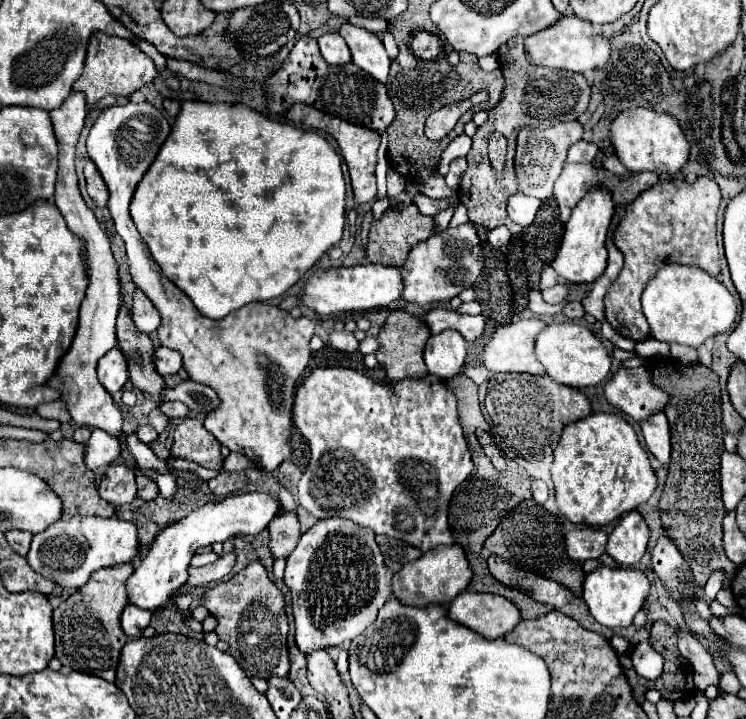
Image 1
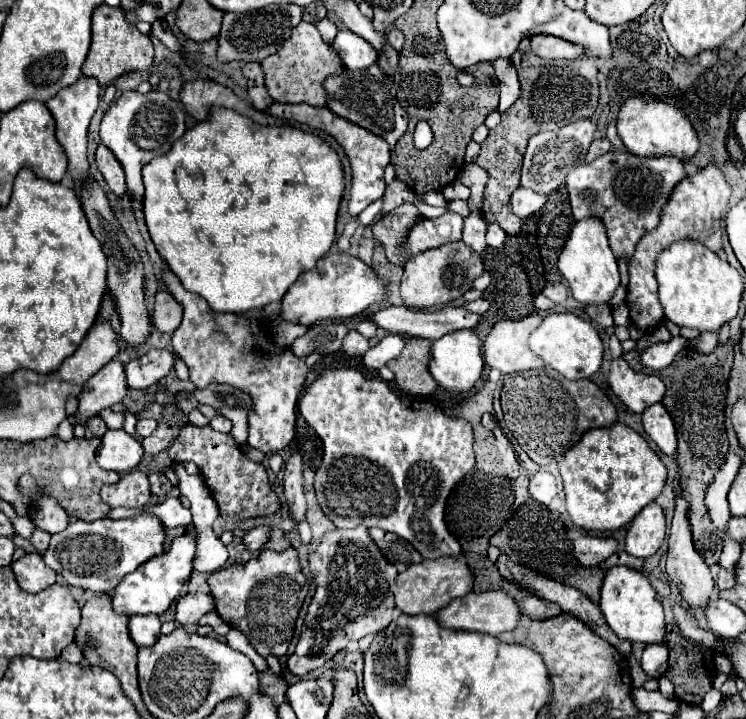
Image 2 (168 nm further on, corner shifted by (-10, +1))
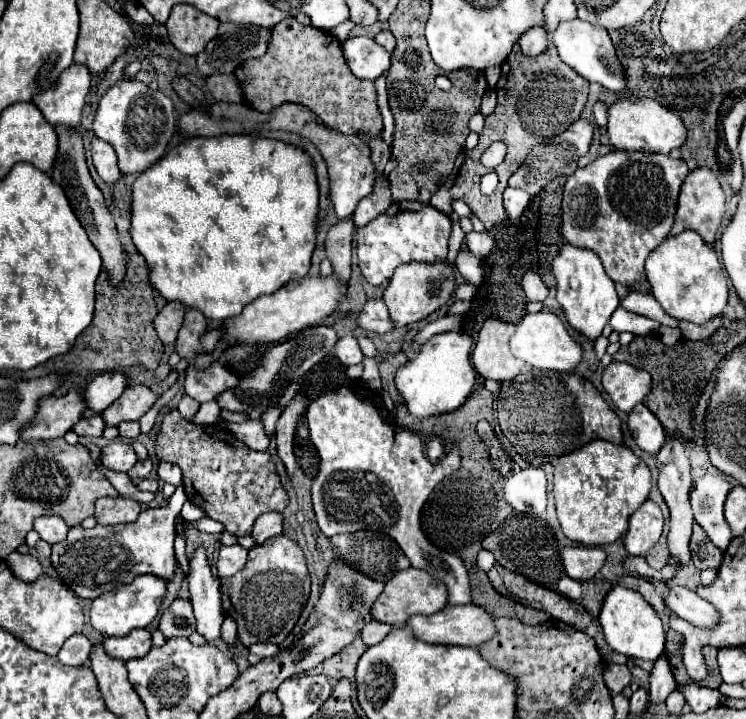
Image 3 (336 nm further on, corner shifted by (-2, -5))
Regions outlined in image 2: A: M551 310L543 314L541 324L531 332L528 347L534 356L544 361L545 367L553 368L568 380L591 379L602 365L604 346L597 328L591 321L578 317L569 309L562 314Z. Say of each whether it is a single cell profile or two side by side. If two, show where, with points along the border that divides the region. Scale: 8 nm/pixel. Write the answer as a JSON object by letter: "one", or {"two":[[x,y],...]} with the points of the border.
{"A":"one"}

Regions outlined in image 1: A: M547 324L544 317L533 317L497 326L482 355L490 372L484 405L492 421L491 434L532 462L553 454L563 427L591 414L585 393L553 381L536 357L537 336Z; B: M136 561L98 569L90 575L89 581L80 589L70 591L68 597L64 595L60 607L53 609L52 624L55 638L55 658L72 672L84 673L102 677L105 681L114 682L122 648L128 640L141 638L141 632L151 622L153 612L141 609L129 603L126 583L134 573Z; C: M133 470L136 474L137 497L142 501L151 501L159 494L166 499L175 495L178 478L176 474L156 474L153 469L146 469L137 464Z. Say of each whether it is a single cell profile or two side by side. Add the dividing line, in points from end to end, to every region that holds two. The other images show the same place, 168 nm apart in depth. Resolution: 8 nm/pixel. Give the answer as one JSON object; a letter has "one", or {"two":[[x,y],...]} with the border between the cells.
{"A":{"two":[[490,373],[493,371],[517,371],[534,375],[545,374]]},"B":{"two":[[128,601],[119,616],[121,629],[128,639]]},"C":{"two":[[136,474],[146,474],[155,483],[159,493]]}}

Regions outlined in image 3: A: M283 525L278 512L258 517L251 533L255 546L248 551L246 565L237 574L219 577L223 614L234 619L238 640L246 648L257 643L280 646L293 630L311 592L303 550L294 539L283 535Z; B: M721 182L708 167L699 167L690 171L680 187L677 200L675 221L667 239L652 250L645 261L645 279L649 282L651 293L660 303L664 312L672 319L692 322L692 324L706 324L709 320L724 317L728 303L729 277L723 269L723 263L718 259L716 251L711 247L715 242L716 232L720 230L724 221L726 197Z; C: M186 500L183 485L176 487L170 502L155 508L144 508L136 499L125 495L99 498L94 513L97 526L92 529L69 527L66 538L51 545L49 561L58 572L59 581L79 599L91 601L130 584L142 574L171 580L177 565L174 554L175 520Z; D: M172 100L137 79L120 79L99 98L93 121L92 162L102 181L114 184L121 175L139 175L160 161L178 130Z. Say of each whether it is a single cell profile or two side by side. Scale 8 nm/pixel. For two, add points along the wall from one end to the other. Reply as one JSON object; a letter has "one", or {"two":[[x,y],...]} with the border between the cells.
{"A":{"two":[[282,534],[270,537],[259,545],[255,545]]},"B":{"two":[[667,238],[682,230],[692,229],[710,245]]},"C":{"two":[[144,508],[133,521],[113,525],[97,524]]},"D":{"two":[[95,137],[105,141],[114,150],[117,167],[121,174]]}}

